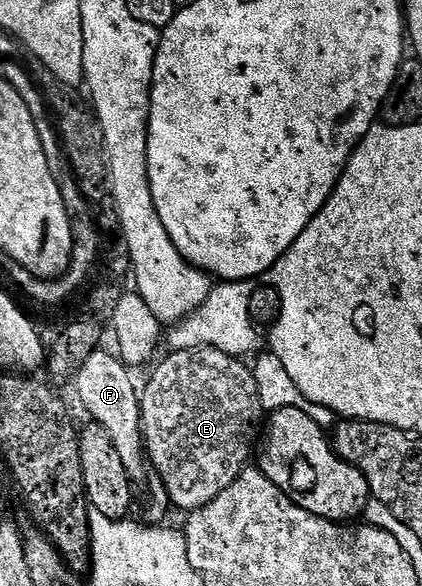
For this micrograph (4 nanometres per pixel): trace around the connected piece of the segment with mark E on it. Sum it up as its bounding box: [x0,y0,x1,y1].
[141,348,264,512]

